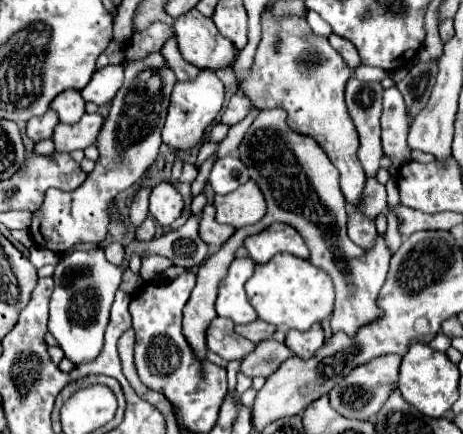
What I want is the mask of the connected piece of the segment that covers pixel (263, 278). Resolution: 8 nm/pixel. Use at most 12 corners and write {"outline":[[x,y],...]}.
{"outline":[[280,253],[246,283],[262,321],[306,331],[334,309],[334,285]]}

